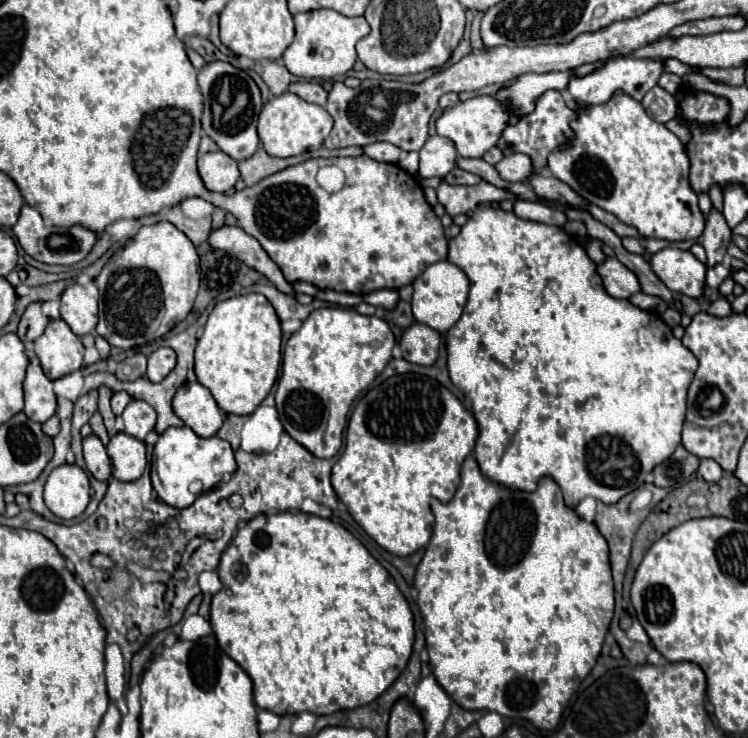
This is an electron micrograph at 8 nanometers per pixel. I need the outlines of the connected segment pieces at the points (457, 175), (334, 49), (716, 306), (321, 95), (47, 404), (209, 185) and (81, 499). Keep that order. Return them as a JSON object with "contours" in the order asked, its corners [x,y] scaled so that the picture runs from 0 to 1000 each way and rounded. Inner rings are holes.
{"contours":[[[[610,229],[610,232],[604,232],[604,237],[596,237],[594,245],[596,245],[596,248],[604,248],[604,251],[636,251],[636,248],[642,248],[644,243],[642,243],[639,237],[626,234],[626,232]]],[[[422,12],[393,20],[396,50],[380,69],[380,88],[396,104],[406,107],[444,107],[460,102],[473,91],[476,58],[492,47],[495,37],[487,23],[463,23],[447,12]]],[[[963,402],[963,405],[957,405],[957,408],[947,416],[947,424],[955,427],[955,430],[971,430],[971,427],[979,424],[979,416],[976,416],[976,411],[973,411],[968,402]]],[[[396,110],[385,118],[385,123],[404,131],[412,140],[422,140],[422,142],[436,140],[436,123],[422,110]]],[[[43,486],[32,514],[32,560],[48,573],[64,570],[75,560],[75,535],[70,516],[59,508],[51,486]]],[[[297,205],[273,207],[265,213],[265,237],[278,259],[302,262],[321,243],[318,221]]],[[[102,630],[75,633],[59,657],[59,682],[80,703],[99,703],[112,695],[120,679],[118,644]]]]}

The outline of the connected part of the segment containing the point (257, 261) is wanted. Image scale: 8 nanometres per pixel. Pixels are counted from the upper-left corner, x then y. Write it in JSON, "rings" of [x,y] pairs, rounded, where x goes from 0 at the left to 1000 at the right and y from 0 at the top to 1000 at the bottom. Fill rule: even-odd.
{"rings":[[[297,305],[297,308],[281,313],[278,329],[286,337],[313,343],[332,362],[356,373],[374,394],[393,400],[390,386],[380,378],[380,373],[374,373],[374,364],[369,362],[369,356],[364,356],[364,351],[358,351],[356,340],[348,335],[348,329],[340,321],[334,321],[326,310],[321,310],[316,305]]]}

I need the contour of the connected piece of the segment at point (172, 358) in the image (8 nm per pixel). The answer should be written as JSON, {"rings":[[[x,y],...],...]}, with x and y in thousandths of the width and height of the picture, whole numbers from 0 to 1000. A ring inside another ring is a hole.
{"rings":[[[214,470],[198,484],[198,505],[195,511],[206,519],[214,519],[235,495],[235,478],[227,470]]]}

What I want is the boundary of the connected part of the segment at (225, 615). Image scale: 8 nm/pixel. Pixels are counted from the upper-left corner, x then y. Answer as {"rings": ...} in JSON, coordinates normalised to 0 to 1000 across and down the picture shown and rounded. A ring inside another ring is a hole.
{"rings":[[[401,692],[345,698],[334,703],[324,717],[318,717],[305,744],[297,749],[297,757],[291,766],[291,782],[297,787],[297,798],[283,809],[281,821],[281,847],[286,855],[286,863],[294,879],[332,912],[332,917],[340,925],[340,953],[356,963],[364,963],[372,969],[393,969],[404,963],[412,963],[420,969],[441,969],[455,961],[473,961],[473,958],[492,955],[527,925],[527,920],[540,909],[548,893],[551,871],[553,871],[553,839],[551,839],[545,814],[540,812],[540,806],[535,804],[535,798],[529,795],[519,774],[489,747],[489,741],[457,711],[441,703],[430,703],[430,701],[401,695]]]}

